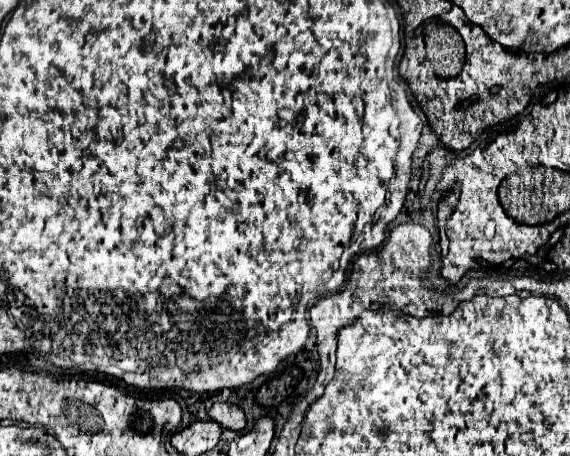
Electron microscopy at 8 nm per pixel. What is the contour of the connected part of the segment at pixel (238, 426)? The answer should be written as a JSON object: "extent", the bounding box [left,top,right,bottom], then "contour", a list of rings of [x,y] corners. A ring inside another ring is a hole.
{"extent":[209,402,247,430],"contour":[[[217,402],[211,406],[209,410],[209,418],[219,422],[223,428],[229,428],[229,430],[243,430],[247,420],[245,420],[245,414],[239,406],[235,404],[229,404],[229,402]]]}

